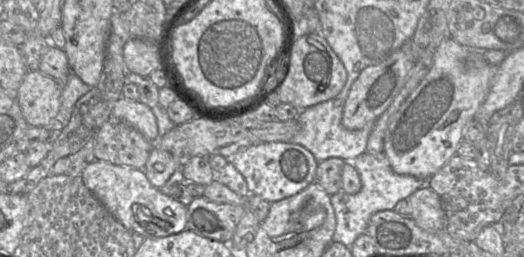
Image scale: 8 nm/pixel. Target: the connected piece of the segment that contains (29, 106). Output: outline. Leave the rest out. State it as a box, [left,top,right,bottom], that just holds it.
[17,70,61,127]

